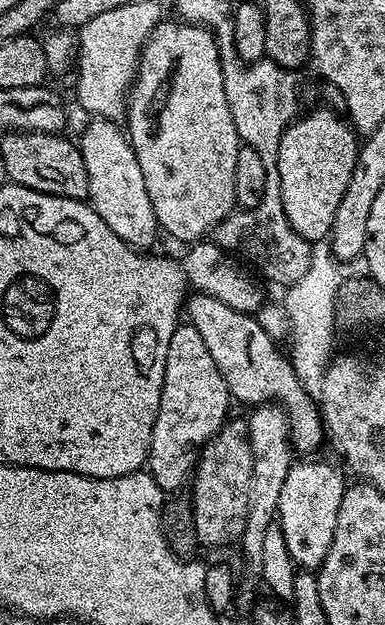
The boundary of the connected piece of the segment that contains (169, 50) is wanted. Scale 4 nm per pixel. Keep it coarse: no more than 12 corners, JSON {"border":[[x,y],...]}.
{"border":[[161,20],[126,136],[157,226],[196,243],[237,208],[242,142],[216,37]]}

